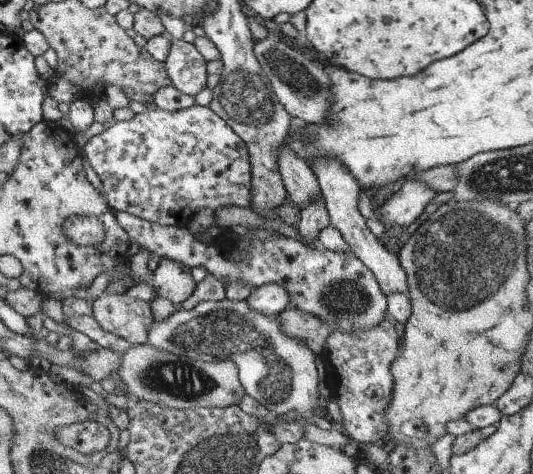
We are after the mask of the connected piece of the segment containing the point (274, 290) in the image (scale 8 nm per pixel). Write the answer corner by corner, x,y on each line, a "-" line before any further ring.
271,282
255,288
245,302
259,314
278,314
288,306
289,296
281,284

